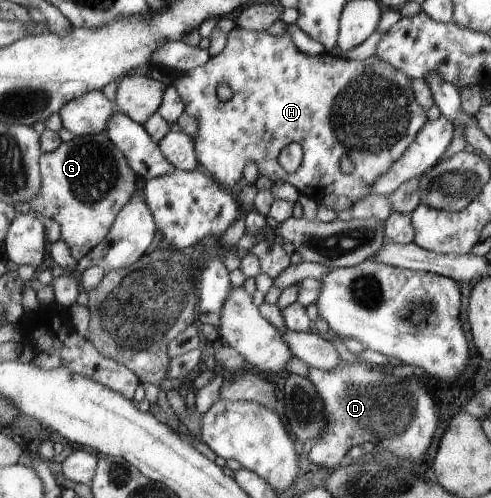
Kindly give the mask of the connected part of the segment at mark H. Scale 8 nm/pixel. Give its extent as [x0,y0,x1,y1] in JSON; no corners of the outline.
[172,26,428,203]

